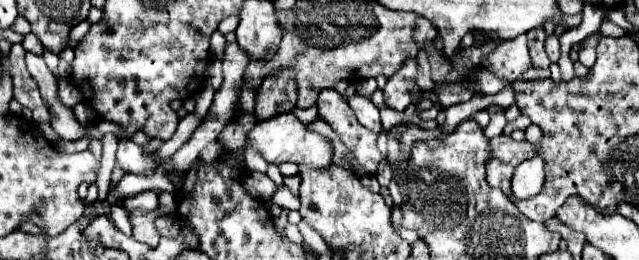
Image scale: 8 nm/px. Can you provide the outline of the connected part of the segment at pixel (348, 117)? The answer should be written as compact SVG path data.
M332 88L321 90L316 101L318 115L340 136L343 144L356 154L358 162L370 174L374 174L382 160L376 148L376 134L366 130L354 118L354 112L345 99Z

